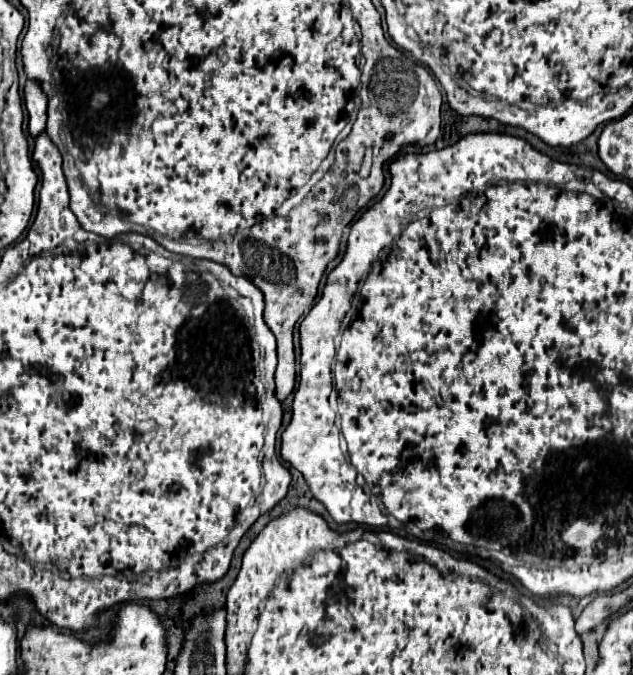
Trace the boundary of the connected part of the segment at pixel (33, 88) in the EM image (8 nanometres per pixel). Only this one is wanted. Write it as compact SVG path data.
M28 81L24 87L24 103L28 111L28 131L36 139L46 129L46 95L36 81Z

